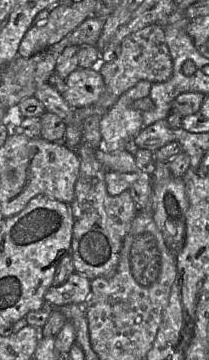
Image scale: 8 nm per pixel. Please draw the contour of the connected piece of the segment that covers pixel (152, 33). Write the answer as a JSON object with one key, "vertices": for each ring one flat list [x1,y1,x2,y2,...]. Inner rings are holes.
{"vertices":[[158,24,149,25,139,31,128,35,120,44,120,55,112,62,102,62,98,70,105,83,105,91,99,100,88,107,74,108,74,116,67,125,64,145,77,154,78,146,83,141,83,121,92,115,103,116,119,99,119,97,135,86,138,82,146,80,151,83,166,82,173,73,173,61,165,39,164,28]]}

